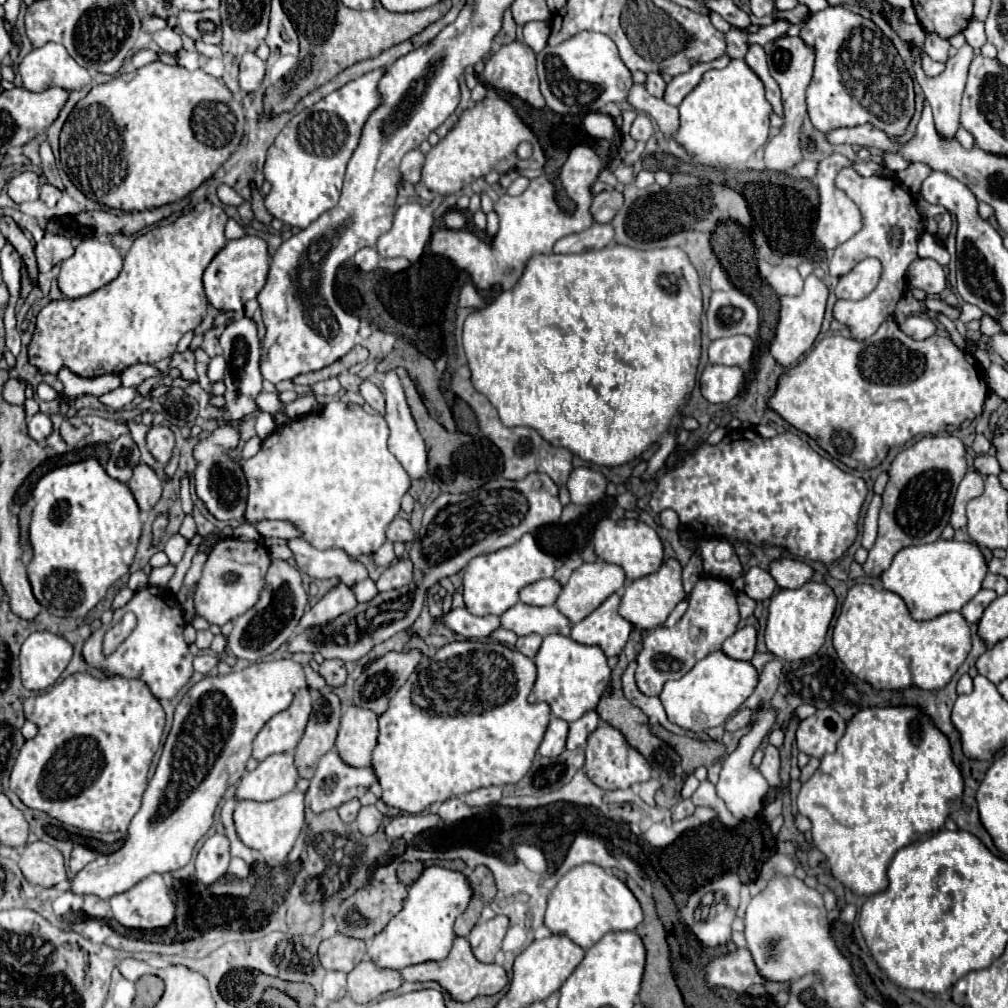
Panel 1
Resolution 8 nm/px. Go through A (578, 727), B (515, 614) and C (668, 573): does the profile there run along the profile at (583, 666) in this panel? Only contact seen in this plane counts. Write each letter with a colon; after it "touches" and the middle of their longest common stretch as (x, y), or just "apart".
A: touches (582, 715)
B: touches (558, 634)
C: apart

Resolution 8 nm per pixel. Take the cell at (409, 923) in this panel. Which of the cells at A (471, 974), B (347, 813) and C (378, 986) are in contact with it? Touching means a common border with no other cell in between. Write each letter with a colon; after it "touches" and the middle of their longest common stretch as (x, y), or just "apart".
A: touches (432, 960)
B: apart
C: touches (383, 966)

